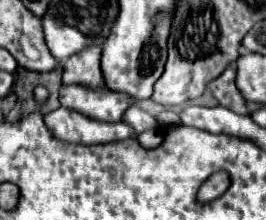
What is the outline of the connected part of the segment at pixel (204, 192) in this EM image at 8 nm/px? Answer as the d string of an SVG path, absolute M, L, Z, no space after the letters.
M220 171L220 173L210 175L198 191L198 201L212 201L214 197L220 197L228 189L228 185L230 185L228 173Z

